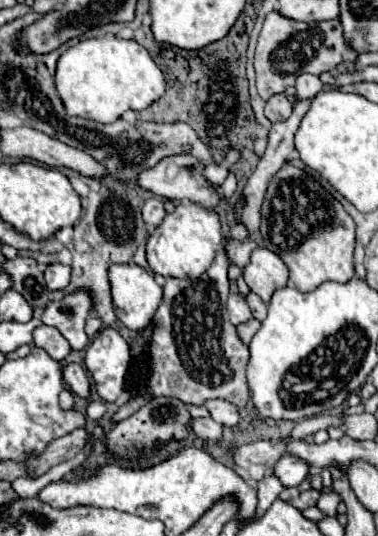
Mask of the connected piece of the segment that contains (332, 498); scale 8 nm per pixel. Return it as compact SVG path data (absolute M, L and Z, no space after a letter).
M321 492L321 512L327 516L337 516L337 504L341 498L335 492Z

